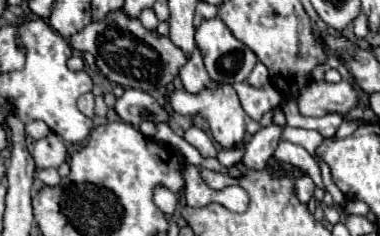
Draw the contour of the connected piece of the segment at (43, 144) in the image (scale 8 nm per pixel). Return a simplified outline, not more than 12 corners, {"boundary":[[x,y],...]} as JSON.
{"boundary":[[55,132],[37,140],[37,166],[59,168],[67,148]]}

